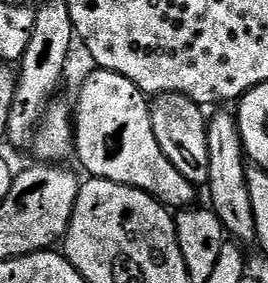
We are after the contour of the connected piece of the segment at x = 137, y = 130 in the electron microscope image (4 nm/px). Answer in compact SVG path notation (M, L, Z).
M95 68L78 89L78 106L72 109L76 161L87 169L90 177L108 179L152 195L160 204L174 211L193 206L196 187L160 151L156 131L152 131L151 102L124 75Z

